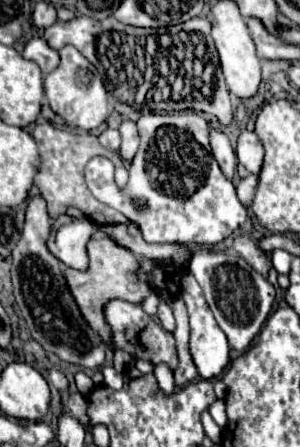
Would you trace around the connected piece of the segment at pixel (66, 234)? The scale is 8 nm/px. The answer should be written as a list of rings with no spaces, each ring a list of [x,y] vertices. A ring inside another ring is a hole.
[[[73,219],[69,225],[63,225],[51,233],[47,247],[67,267],[85,271],[89,267],[87,243],[95,231],[97,231],[97,225],[89,221]]]

